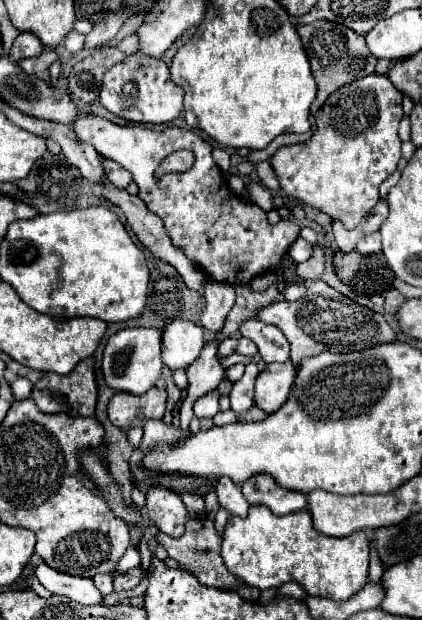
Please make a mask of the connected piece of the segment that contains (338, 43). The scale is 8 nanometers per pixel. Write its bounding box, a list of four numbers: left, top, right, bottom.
[297,21,377,115]

